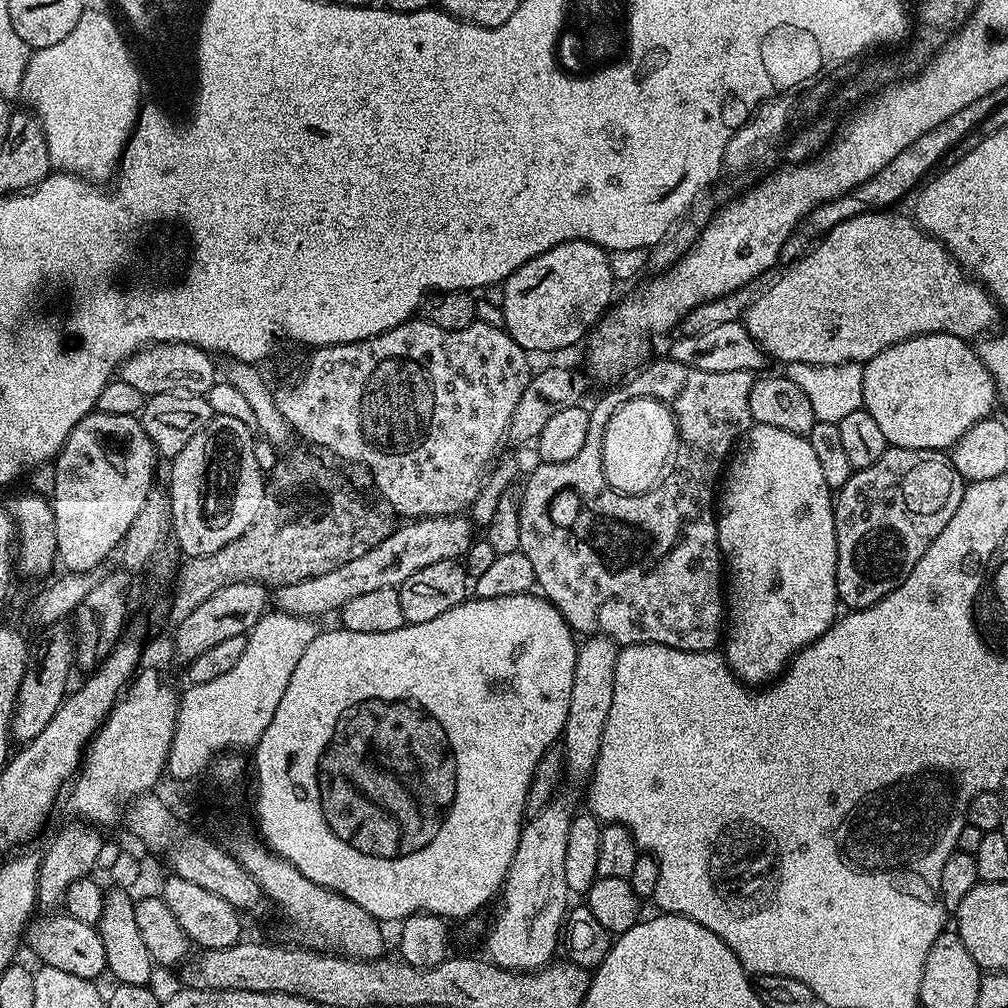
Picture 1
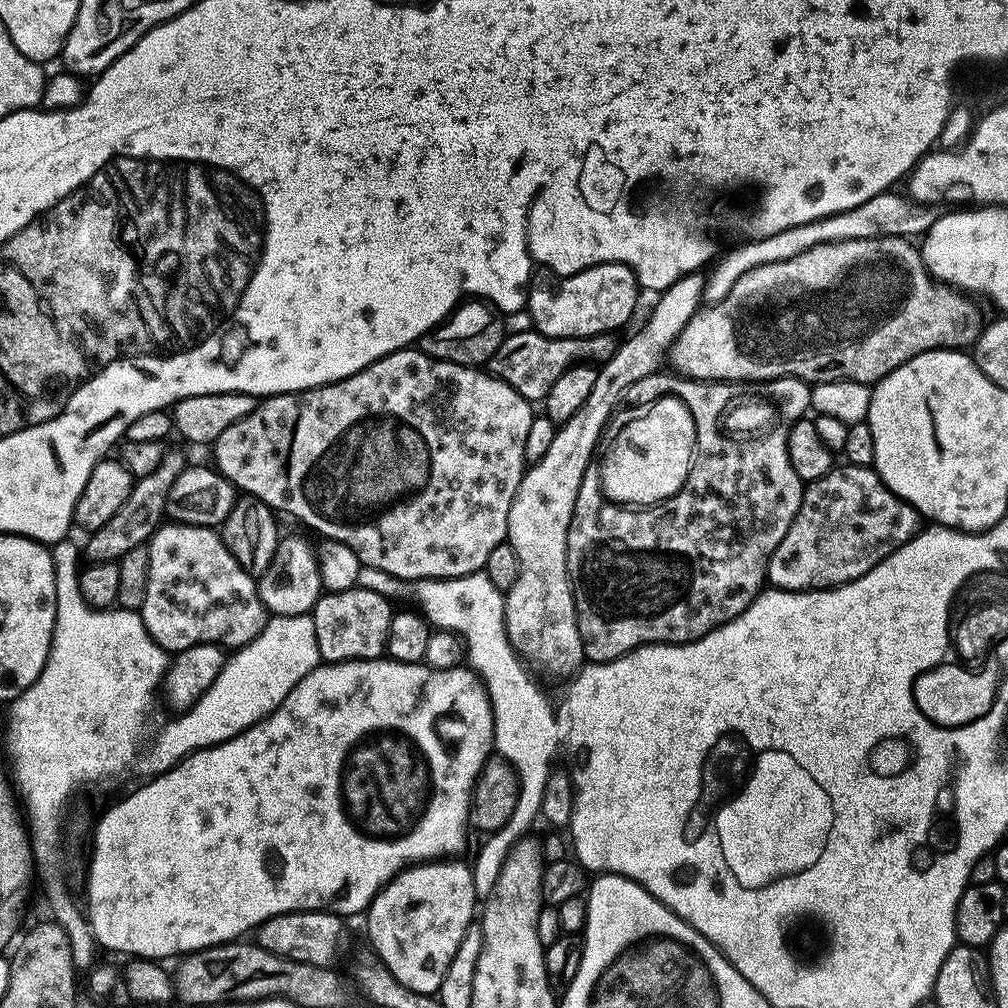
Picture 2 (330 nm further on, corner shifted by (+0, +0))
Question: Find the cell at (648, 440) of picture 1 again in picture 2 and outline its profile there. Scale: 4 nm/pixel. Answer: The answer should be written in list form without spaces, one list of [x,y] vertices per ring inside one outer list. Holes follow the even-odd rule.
[[[664,394],[645,412],[617,426],[604,457],[602,452],[598,460],[598,487],[613,504],[661,504],[684,485],[696,453],[696,427],[690,410],[678,398]]]

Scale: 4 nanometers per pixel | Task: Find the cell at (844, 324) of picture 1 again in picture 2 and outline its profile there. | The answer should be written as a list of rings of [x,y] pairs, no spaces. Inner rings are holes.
[[[853,236],[847,240],[818,244],[782,262],[770,262],[762,266],[754,266],[754,270],[746,270],[746,274],[742,274],[742,278],[738,278],[738,282],[730,286],[730,294],[726,294],[726,298],[713,304],[705,303],[686,322],[686,326],[682,326],[682,332],[672,343],[670,360],[672,358],[672,368],[676,374],[689,380],[711,380],[713,382],[760,380],[759,382],[767,382],[783,376],[793,376],[799,380],[805,380],[810,386],[835,380],[849,380],[874,386],[883,376],[890,374],[898,366],[902,366],[918,354],[929,353],[936,348],[964,350],[975,344],[982,331],[982,323],[980,324],[980,312],[971,298],[973,298],[971,295],[934,278],[920,257],[919,247],[911,239],[903,236]]]

